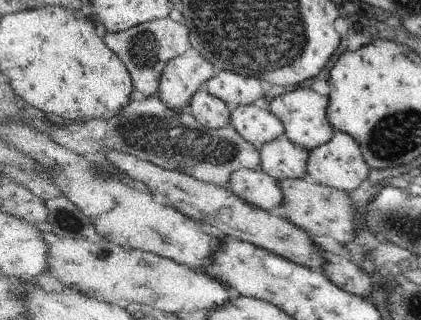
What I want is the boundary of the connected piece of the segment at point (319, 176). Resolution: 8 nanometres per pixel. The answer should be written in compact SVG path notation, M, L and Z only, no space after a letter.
M340 131L330 142L309 151L307 168L314 182L349 193L368 178L371 169L356 138Z

